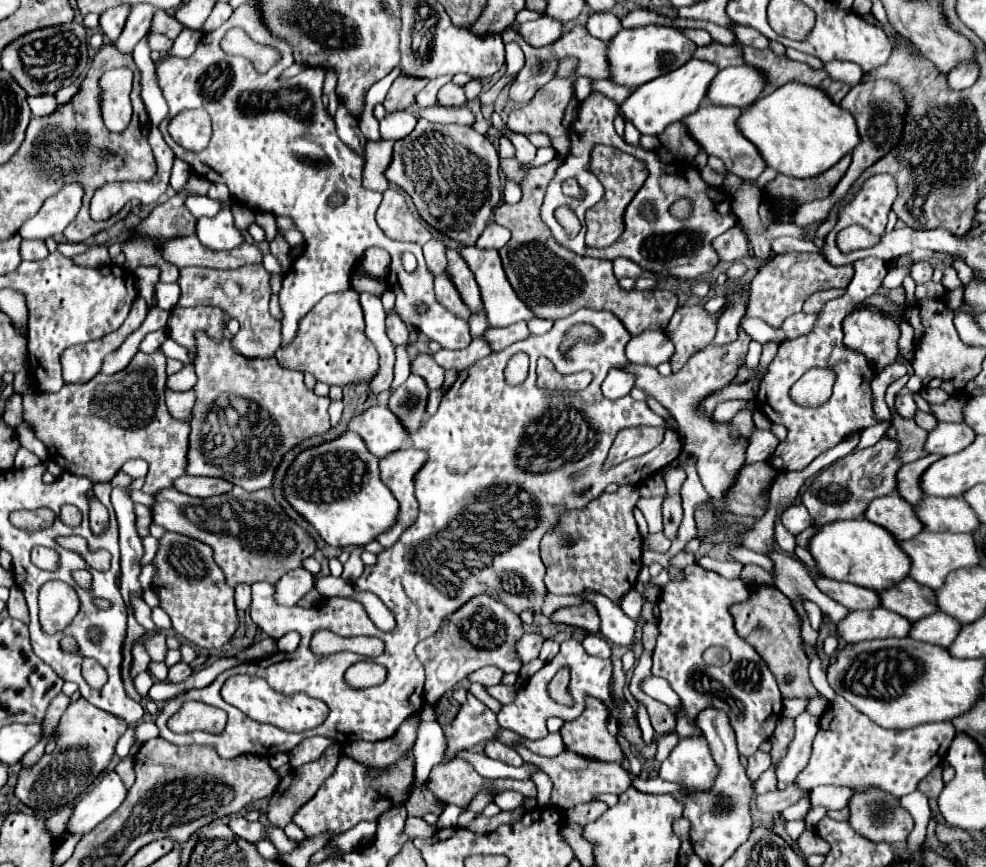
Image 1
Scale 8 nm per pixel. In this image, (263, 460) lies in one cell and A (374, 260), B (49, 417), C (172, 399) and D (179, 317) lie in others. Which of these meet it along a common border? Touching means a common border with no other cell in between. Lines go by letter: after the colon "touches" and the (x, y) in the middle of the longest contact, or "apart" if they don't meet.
A: apart
B: touches (186, 448)
C: touches (193, 405)
D: touches (208, 339)

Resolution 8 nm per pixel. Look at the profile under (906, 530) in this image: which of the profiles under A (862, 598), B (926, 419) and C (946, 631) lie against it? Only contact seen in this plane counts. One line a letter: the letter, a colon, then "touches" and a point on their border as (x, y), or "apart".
A: apart
B: apart
C: apart

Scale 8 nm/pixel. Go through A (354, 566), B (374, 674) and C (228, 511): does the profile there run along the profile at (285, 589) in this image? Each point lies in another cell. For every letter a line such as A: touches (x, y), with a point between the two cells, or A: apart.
A: apart
B: apart
C: touches (285, 574)

